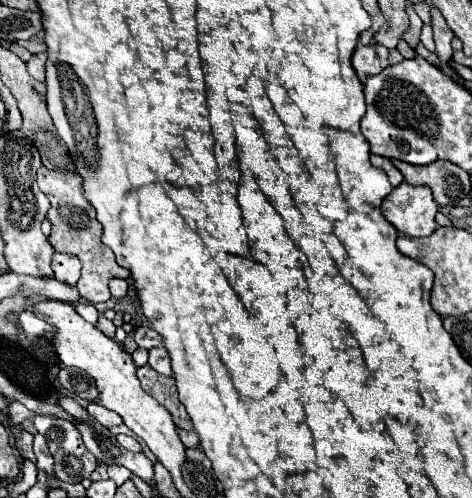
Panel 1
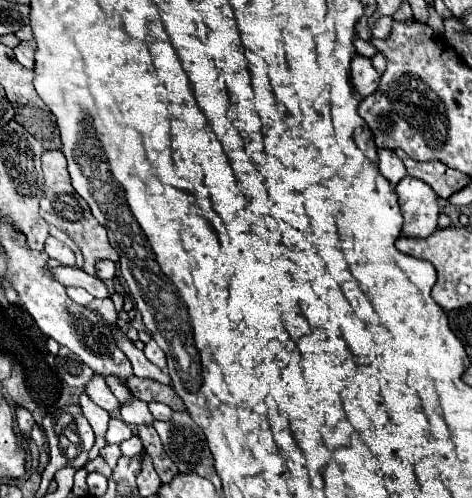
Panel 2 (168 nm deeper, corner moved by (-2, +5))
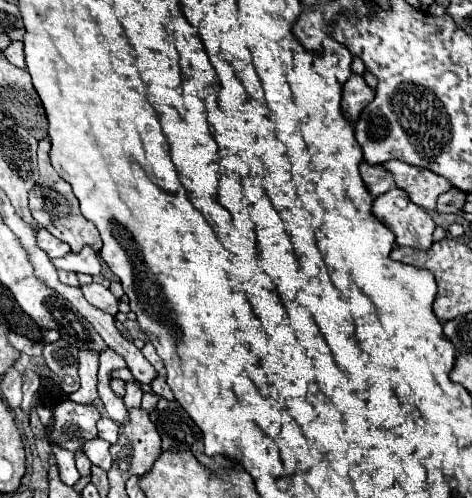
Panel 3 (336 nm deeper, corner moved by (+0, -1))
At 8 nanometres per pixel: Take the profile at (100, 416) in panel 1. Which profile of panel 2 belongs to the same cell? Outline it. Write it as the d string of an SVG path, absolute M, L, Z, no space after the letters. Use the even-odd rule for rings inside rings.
M93 375L91 381L87 383L85 387L85 393L89 395L91 401L95 401L99 407L103 407L105 411L113 411L113 409L119 409L119 401L117 397L111 393L111 389L105 385L105 379L99 377L99 375Z

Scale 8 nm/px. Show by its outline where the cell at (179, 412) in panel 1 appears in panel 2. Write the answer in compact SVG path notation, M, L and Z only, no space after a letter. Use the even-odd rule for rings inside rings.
M135 375L127 377L127 387L131 389L131 393L143 401L161 401L165 405L169 405L171 409L185 409L181 397L177 397L177 393L161 383L155 383L153 379L139 379Z

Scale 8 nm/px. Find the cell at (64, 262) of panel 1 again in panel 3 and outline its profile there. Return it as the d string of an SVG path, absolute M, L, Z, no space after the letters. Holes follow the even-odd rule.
M43 227L37 229L37 243L39 243L39 247L41 247L51 259L65 257L67 253L71 253L71 247L69 247L67 243L61 243L61 241L55 239L49 231L45 231Z

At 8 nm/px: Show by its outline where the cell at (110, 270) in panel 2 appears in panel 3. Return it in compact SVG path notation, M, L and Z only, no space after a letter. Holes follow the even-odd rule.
M83 247L81 253L73 255L65 255L65 259L53 259L51 261L55 269L63 269L63 271L75 271L75 273L87 273L87 275L101 275L101 263L99 257L95 255L95 251L91 251L91 247Z

